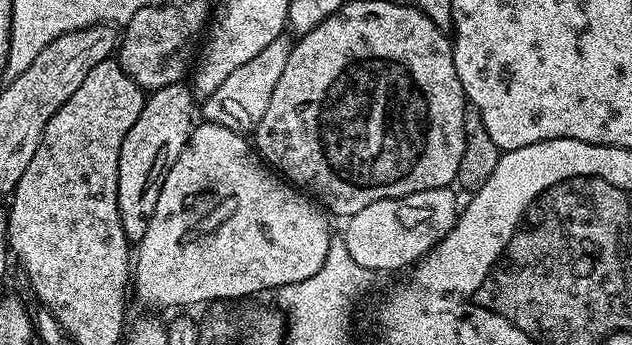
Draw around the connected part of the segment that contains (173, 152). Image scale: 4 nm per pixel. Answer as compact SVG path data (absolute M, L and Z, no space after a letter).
M184 82L167 85L152 92L143 105L143 113L135 120L135 125L127 129L123 145L119 149L119 189L117 205L119 221L125 236L130 241L139 241L151 225L151 213L155 213L155 201L159 201L159 189L171 169L171 165L185 148L195 126L195 96Z

